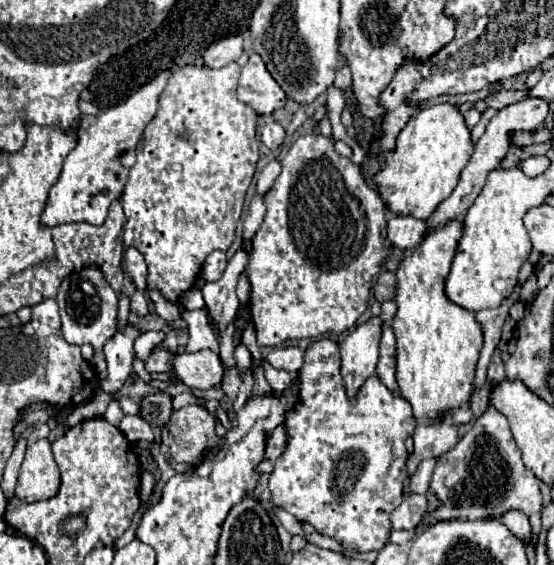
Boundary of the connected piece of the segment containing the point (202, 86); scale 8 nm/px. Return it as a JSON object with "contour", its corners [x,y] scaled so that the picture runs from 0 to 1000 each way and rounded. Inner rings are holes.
{"contour":[[[415,112],[397,122],[336,115],[314,126],[289,168],[289,193],[264,221],[260,246],[249,257],[249,285],[235,299],[231,324],[220,342],[227,381],[224,430],[245,437],[267,465],[267,512],[285,512],[307,533],[343,512],[365,476],[368,458],[383,444],[408,444],[426,412],[444,338],[455,324],[466,288],[462,211],[466,200],[430,179],[426,154],[433,115]]]}

